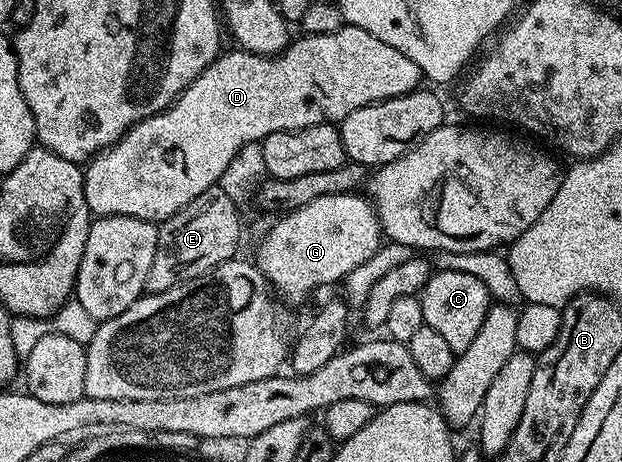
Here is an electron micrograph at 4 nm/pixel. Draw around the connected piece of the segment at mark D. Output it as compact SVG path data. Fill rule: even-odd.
M343 24L340 29L332 34L308 34L298 35L298 38L291 40L281 53L273 55L263 55L261 53L247 53L241 47L234 47L231 53L223 52L209 67L198 76L183 93L175 99L174 104L164 110L163 113L152 115L140 123L136 123L126 132L116 144L111 145L109 149L104 149L100 153L94 154L90 158L84 169L82 179L82 190L86 196L86 202L94 217L107 217L108 215L132 215L136 219L148 219L155 223L167 221L172 215L176 215L192 199L196 199L204 191L215 188L218 180L228 167L229 161L233 158L242 145L261 143L268 135L276 131L288 131L289 129L303 129L313 125L324 125L327 123L341 123L352 111L356 111L365 105L373 105L375 101L387 101L393 97L399 97L405 93L412 93L423 84L422 69L404 55L404 51L396 51L396 47L388 47L388 43L380 43L376 35L368 35L355 25Z

